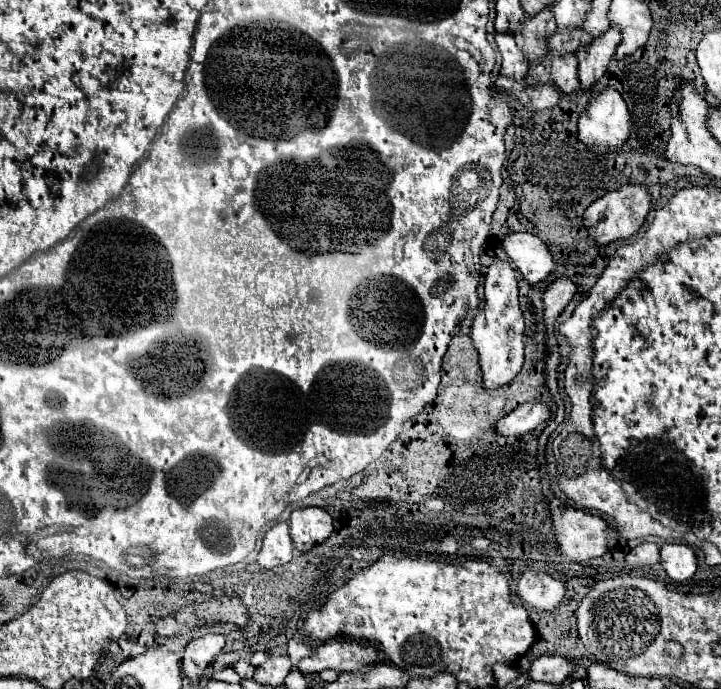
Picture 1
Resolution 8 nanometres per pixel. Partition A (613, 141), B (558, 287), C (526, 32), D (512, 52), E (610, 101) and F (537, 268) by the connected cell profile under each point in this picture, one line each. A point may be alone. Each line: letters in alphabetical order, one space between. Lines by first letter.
A E
B
C
D
F

